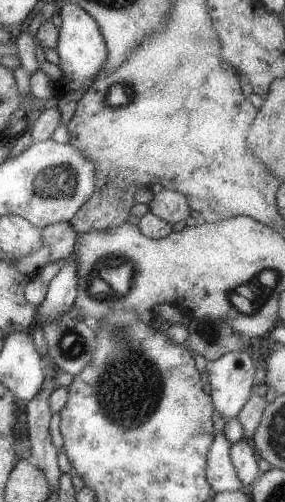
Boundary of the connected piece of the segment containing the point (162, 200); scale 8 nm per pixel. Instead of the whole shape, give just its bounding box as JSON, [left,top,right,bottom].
[148,188,191,225]

